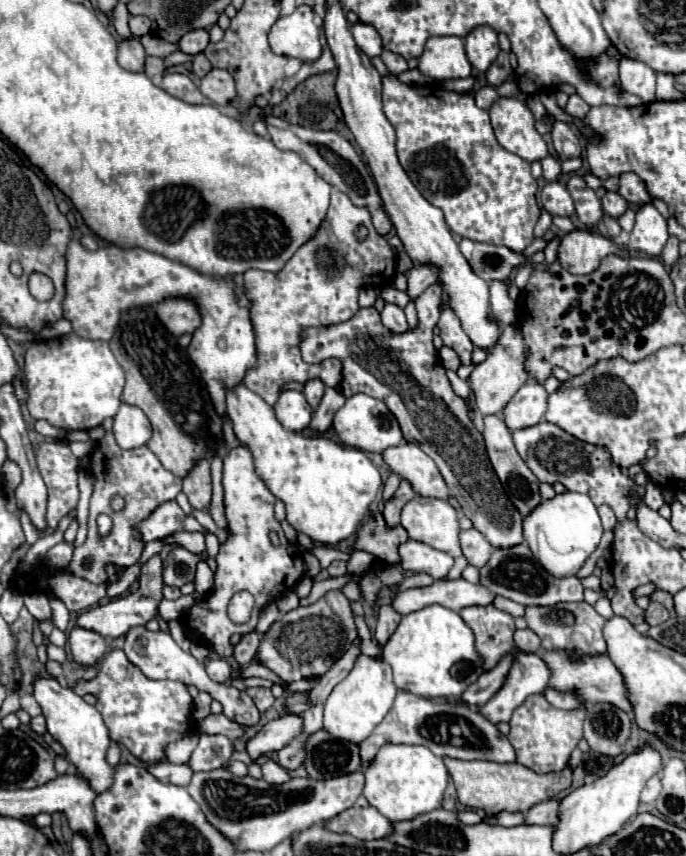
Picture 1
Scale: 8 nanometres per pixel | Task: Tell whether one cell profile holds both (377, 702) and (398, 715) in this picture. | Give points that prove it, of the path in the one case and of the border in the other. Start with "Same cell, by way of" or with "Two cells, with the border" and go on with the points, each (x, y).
Two cells, with the border (359, 744), (365, 738), (368, 738), (371, 732), (385, 719), (389, 710), (393, 707), (398, 689)

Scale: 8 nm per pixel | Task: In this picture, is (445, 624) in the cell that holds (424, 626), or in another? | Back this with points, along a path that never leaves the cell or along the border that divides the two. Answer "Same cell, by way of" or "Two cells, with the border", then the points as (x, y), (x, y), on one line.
Same cell, by way of (430, 634)

